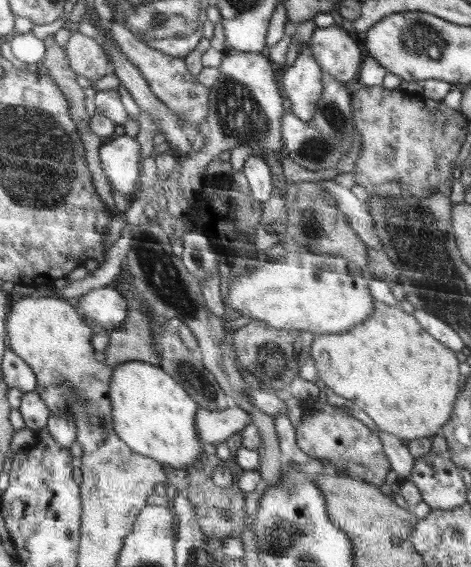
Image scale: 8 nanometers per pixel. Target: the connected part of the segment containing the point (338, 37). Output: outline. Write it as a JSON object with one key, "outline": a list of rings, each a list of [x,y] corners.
{"outline":[[[338,24],[317,27],[308,46],[322,66],[322,72],[331,75],[338,83],[354,80],[360,71],[363,47],[358,46],[356,38]]]}

